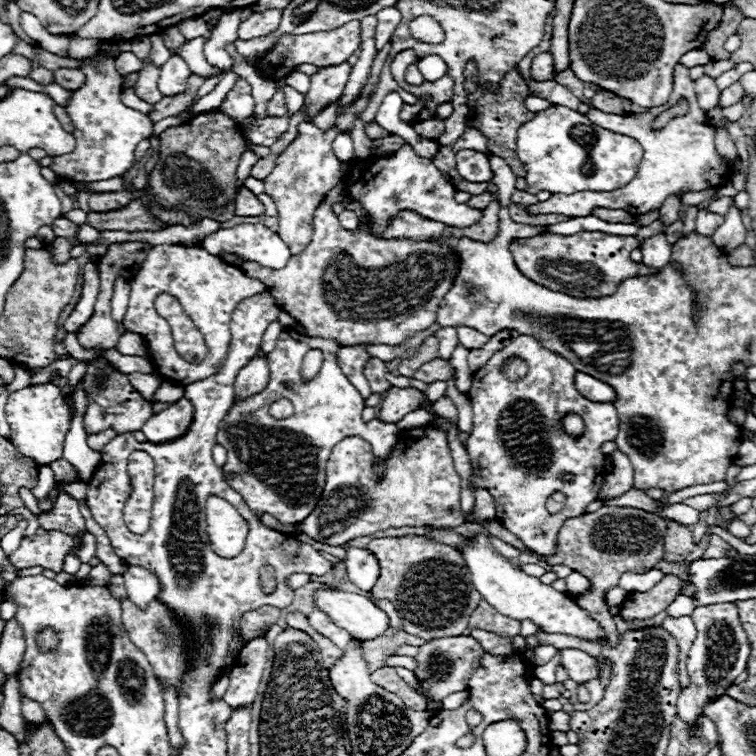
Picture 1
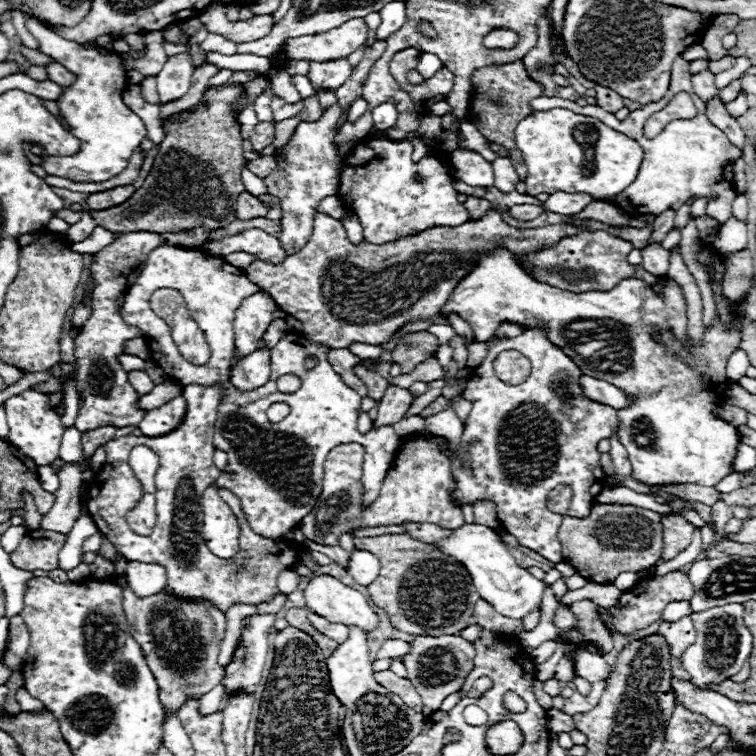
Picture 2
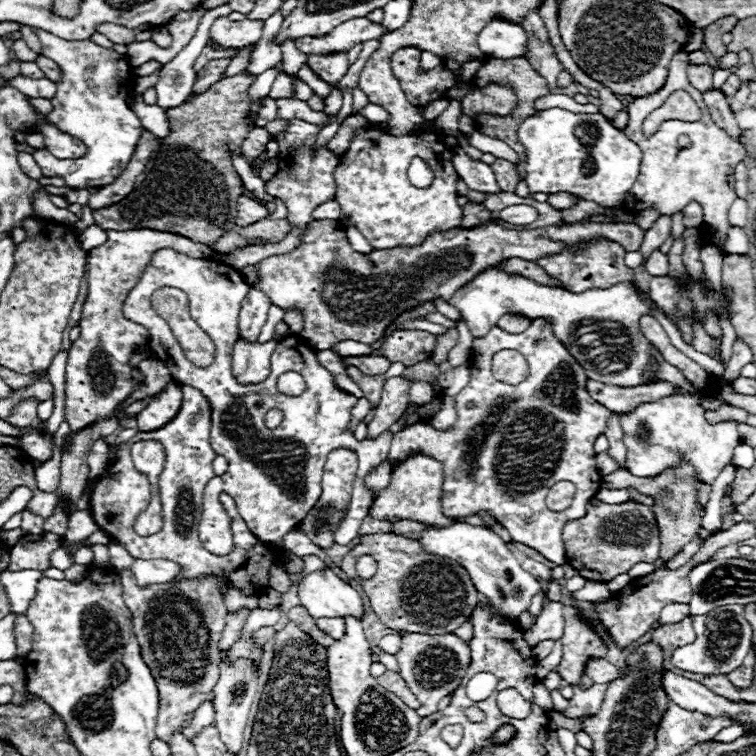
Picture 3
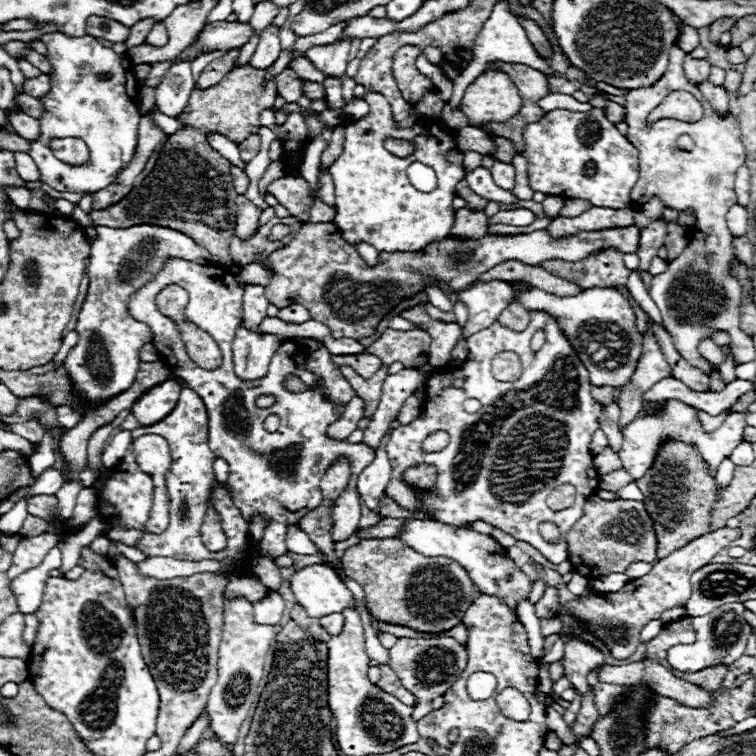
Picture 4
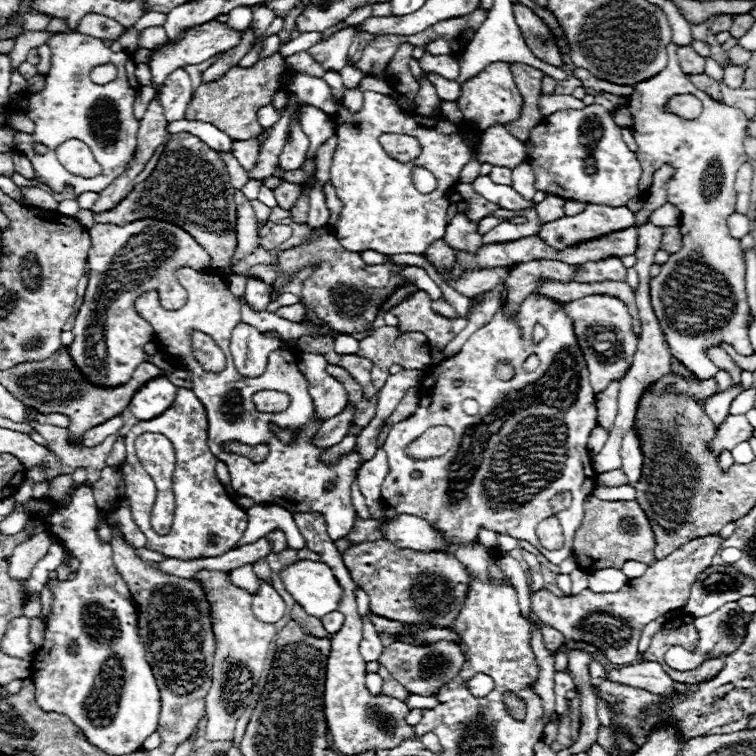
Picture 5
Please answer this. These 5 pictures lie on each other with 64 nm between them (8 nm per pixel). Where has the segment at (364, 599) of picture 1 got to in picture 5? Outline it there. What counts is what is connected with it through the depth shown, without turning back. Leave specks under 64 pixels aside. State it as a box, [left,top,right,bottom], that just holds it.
[282,560,342,618]

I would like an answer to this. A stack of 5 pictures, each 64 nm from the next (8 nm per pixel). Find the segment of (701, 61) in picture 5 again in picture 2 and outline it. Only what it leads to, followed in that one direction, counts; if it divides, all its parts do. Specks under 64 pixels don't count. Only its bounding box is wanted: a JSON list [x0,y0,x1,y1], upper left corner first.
[692,70,718,102]

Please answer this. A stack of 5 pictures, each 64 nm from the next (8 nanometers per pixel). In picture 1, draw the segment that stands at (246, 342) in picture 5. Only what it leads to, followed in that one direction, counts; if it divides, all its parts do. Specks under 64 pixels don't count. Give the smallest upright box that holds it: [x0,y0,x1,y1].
[234,356,268,400]

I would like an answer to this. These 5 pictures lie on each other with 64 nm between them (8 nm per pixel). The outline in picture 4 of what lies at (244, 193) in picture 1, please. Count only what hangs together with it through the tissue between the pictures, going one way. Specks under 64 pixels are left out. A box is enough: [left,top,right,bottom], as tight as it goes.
[236,196,262,238]

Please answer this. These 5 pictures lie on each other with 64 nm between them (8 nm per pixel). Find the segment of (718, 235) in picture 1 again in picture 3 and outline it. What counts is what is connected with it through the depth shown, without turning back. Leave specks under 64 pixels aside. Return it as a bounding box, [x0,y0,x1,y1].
[722,226,748,254]

